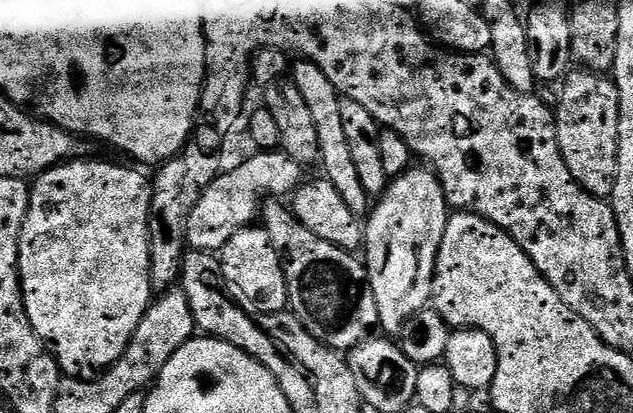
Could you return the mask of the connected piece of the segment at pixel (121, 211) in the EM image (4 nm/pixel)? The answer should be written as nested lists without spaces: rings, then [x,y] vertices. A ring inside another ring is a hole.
[[[75,160],[64,162],[61,166],[53,166],[33,179],[30,187],[30,203],[24,216],[24,224],[18,241],[18,279],[22,285],[24,308],[28,312],[28,320],[46,345],[50,355],[58,361],[58,369],[67,378],[89,380],[110,369],[116,360],[128,348],[133,340],[140,320],[146,315],[146,310],[152,301],[150,288],[150,195],[151,183],[138,170],[129,170],[126,166],[117,166],[114,162],[94,162],[95,160]]]

